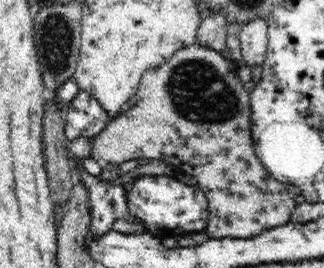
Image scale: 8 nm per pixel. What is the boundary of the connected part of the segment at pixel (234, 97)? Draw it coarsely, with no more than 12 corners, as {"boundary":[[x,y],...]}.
{"boundary":[[197,41],[93,137],[103,166],[177,156],[211,239],[291,221],[238,64]]}

